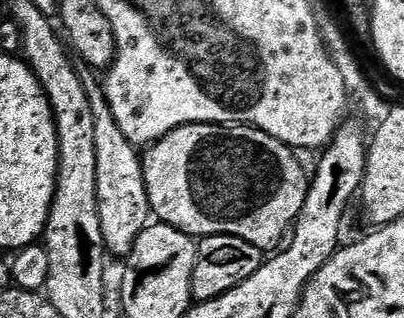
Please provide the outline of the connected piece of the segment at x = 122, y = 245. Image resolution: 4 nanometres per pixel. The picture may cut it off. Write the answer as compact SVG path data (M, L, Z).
M78 58L73 59L73 68L75 73L79 73L79 81L83 81L83 89L87 93L87 101L91 101L91 113L95 117L95 189L105 249L110 256L125 257L139 233L143 233L151 223L147 185L141 168L142 156L138 148L123 137L123 129L115 125L98 72Z

